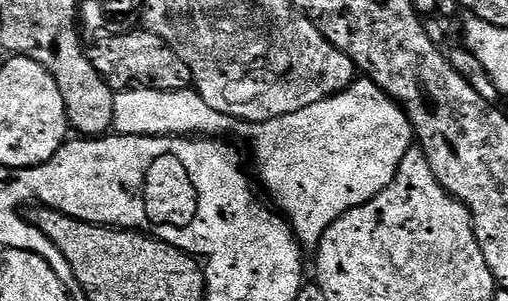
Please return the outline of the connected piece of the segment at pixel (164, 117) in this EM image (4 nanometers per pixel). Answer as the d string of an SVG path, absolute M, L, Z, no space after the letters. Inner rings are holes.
M135 87L118 92L113 101L113 131L117 135L158 135L160 137L227 137L233 120L205 105L198 91L154 91Z

